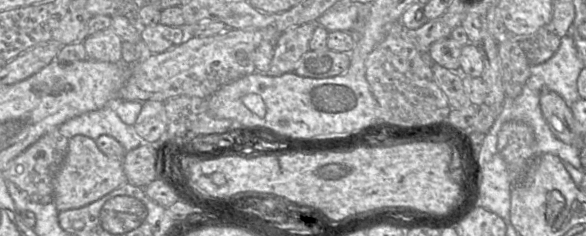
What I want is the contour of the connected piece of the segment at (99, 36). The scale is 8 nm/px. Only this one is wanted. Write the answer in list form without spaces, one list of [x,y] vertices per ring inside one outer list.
[[[111,27],[88,35],[84,40],[87,57],[96,61],[122,62],[122,39]]]

